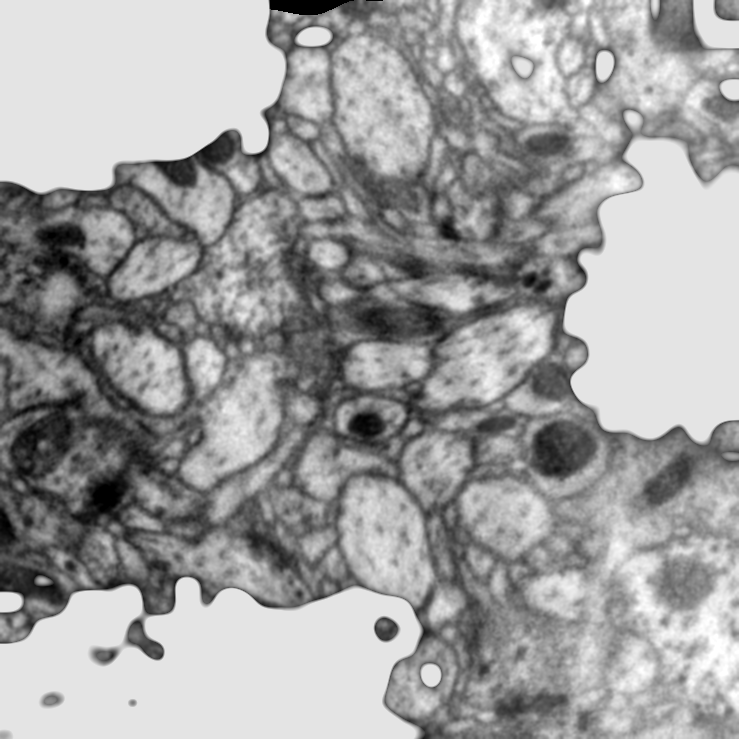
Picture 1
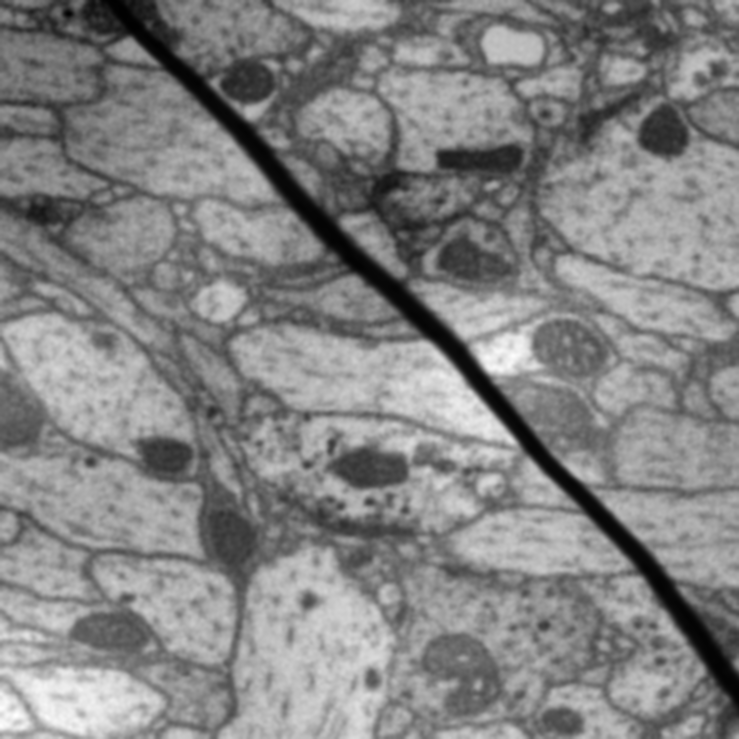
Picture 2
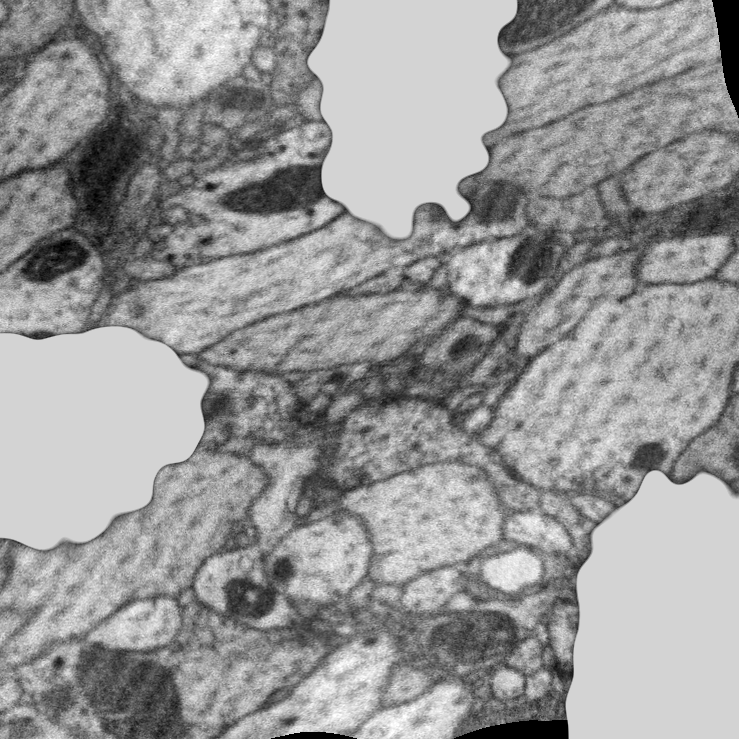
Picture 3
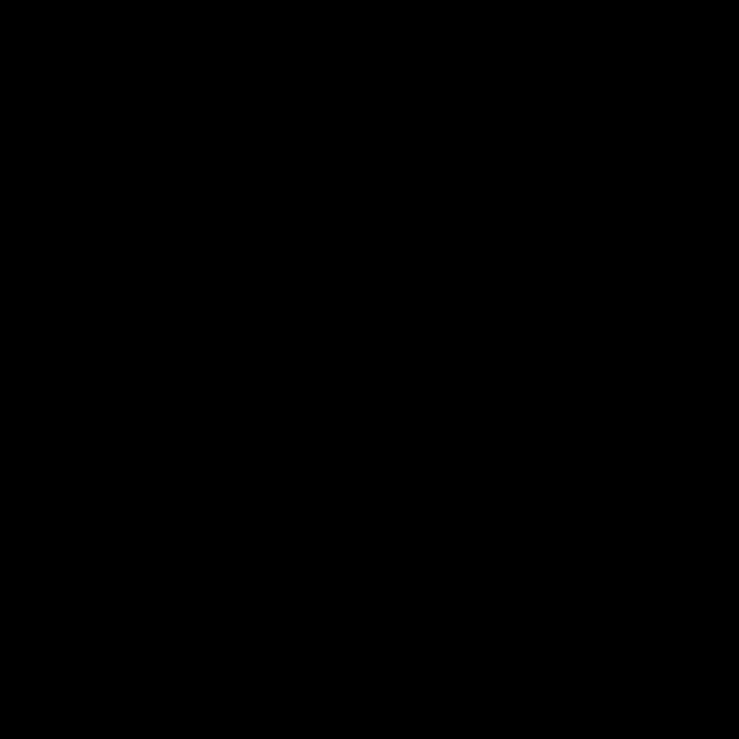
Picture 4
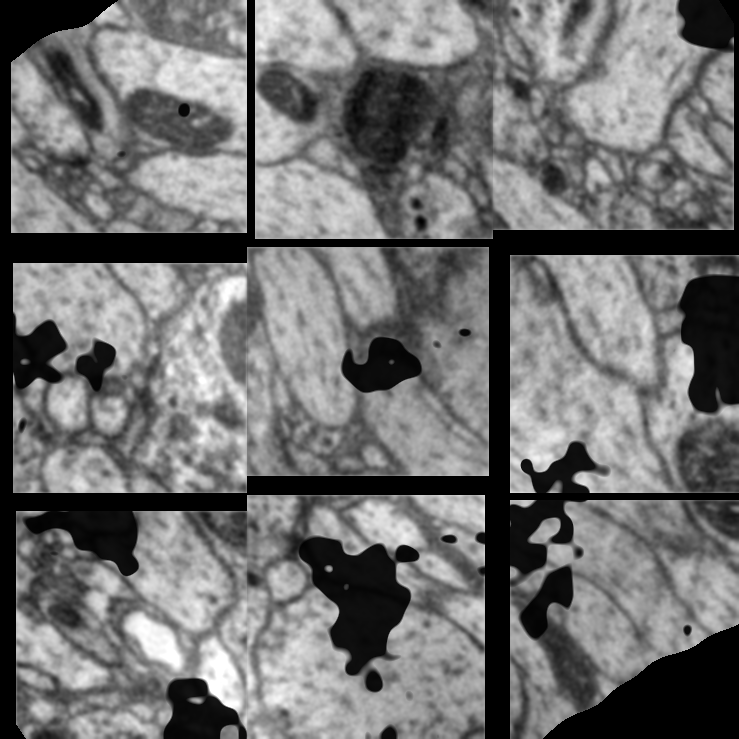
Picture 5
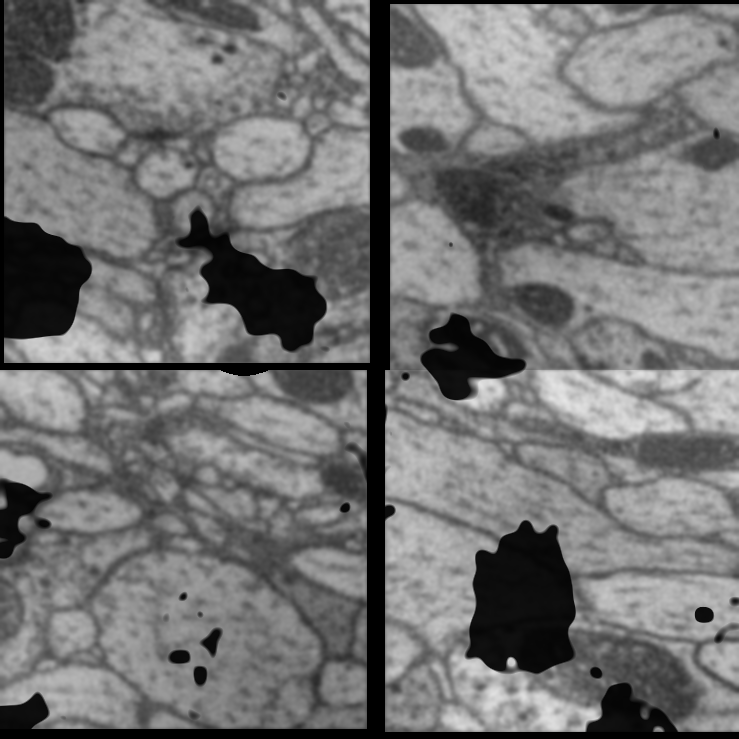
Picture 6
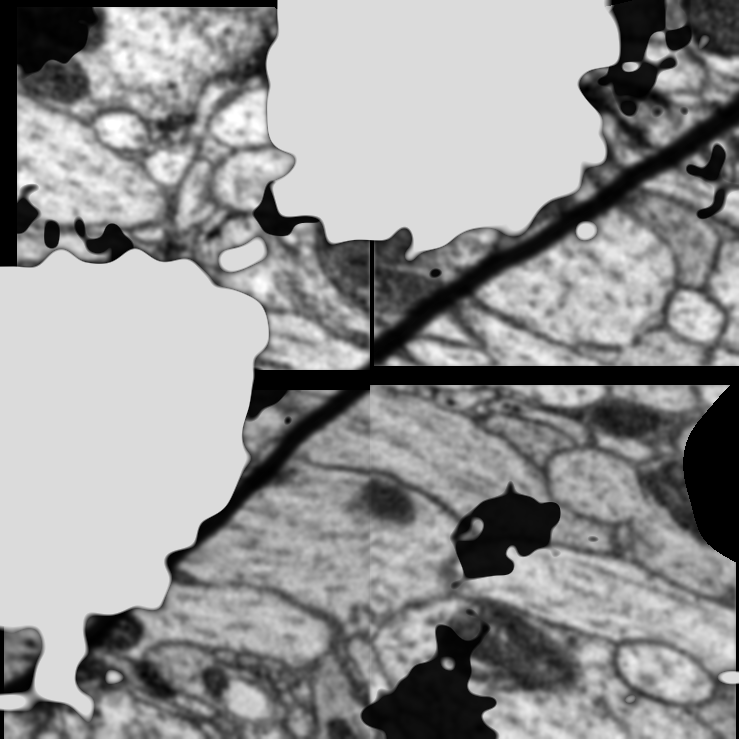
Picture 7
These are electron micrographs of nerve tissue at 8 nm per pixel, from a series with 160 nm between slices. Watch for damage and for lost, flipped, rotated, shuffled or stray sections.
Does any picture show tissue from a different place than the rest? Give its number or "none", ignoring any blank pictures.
1

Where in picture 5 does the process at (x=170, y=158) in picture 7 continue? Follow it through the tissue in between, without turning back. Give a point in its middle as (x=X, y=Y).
(x=67, y=401)

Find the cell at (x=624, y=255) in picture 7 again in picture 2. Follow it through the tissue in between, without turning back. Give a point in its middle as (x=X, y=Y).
(x=642, y=188)

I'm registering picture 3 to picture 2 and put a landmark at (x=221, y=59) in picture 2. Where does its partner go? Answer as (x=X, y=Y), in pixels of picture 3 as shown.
(x=240, y=624)

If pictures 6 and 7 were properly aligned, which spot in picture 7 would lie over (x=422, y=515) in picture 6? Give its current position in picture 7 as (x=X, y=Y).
(x=394, y=481)

